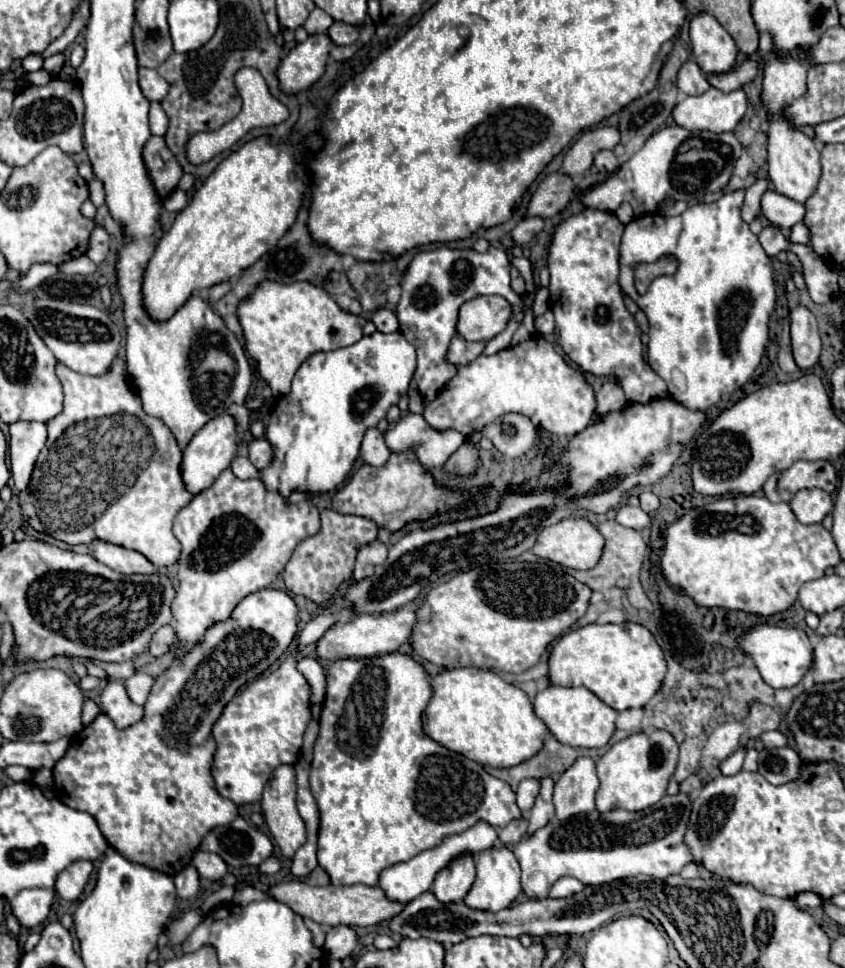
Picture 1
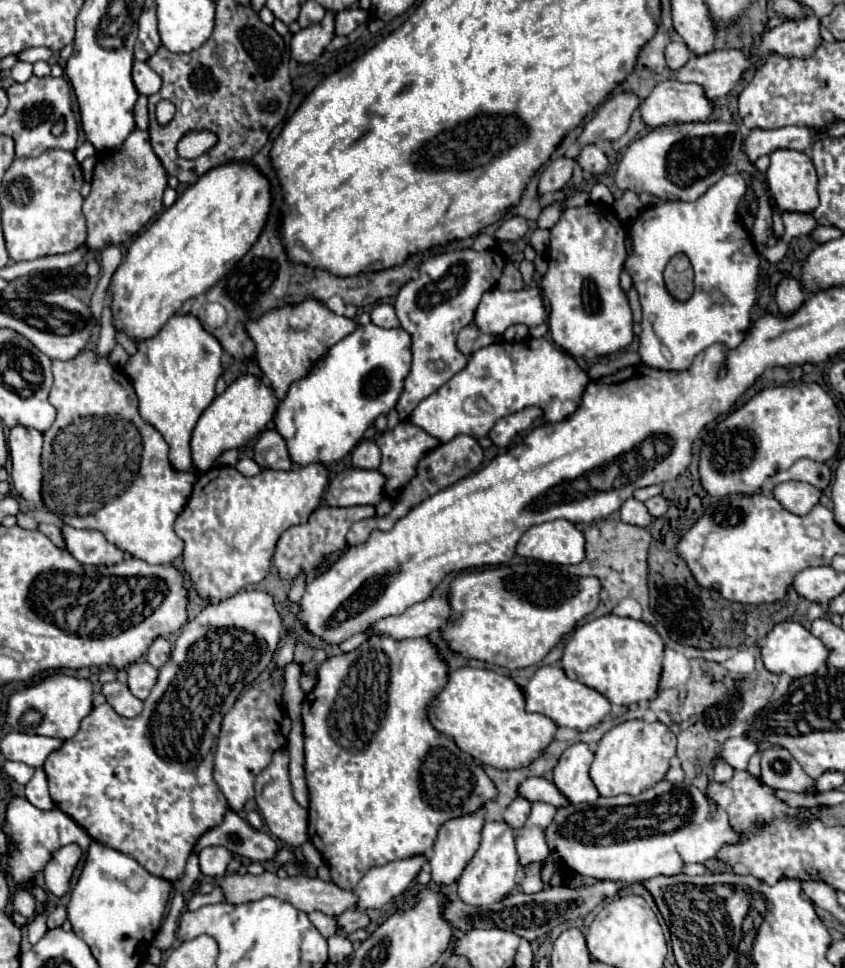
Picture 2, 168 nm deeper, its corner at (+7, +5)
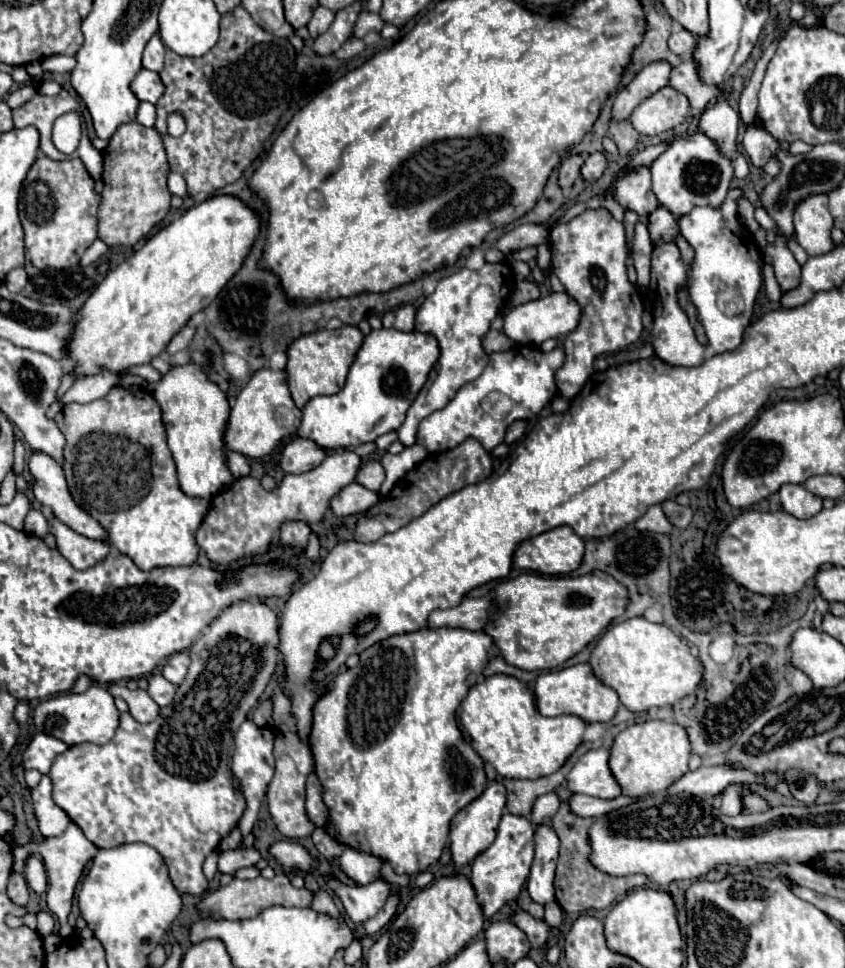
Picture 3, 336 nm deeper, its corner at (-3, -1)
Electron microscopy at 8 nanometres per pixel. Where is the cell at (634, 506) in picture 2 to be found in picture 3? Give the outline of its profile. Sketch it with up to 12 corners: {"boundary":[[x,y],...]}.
{"boundary":[[650,506],[648,512],[636,520],[638,530],[664,532],[672,524],[660,506]]}

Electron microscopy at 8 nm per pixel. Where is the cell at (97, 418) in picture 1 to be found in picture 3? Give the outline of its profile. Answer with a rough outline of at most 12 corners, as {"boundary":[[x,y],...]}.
{"boundary":[[154,396],[66,404],[78,506],[140,570],[188,566],[186,496]]}

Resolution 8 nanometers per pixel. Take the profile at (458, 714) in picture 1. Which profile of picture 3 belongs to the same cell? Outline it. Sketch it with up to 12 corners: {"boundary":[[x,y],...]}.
{"boundary":[[496,674],[462,700],[474,750],[504,778],[558,772],[580,716],[546,718]]}

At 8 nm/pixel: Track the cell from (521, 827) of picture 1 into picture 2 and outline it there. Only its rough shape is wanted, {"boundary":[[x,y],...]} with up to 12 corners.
{"boundary":[[516,800],[504,810],[502,820],[512,828],[524,826],[530,802]]}

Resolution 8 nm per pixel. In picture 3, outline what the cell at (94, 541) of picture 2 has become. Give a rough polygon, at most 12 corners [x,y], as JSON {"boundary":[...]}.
{"boundary":[[50,518],[58,552],[78,570],[108,556],[108,544],[88,540]]}

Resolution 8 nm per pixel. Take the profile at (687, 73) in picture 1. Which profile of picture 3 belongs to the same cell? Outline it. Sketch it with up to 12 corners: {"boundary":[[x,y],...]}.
{"boundary":[[688,30],[670,34],[668,46],[674,54],[690,58],[694,36]]}

